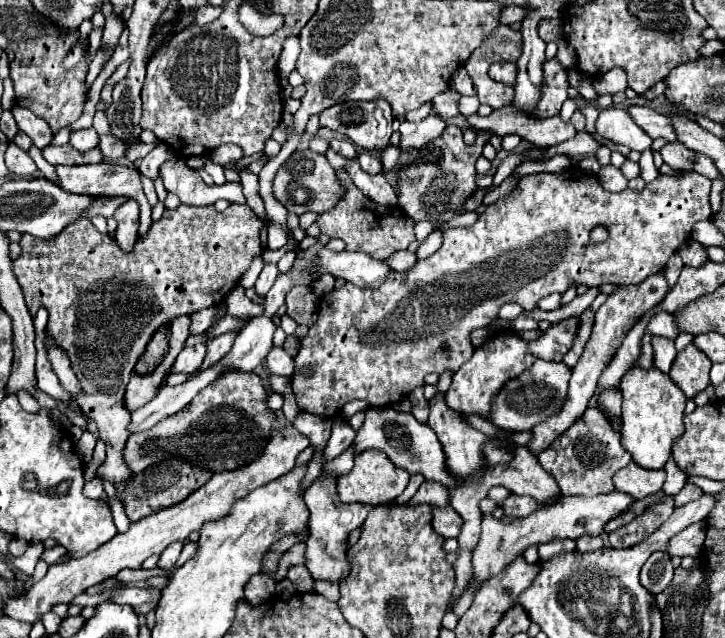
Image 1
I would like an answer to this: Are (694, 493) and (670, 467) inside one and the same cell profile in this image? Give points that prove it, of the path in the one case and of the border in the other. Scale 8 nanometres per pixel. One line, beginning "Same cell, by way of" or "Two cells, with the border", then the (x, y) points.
Two cells, with the border (673, 497), (675, 496), (675, 494), (678, 494), (683, 489), (683, 486), (685, 486), (686, 483)

